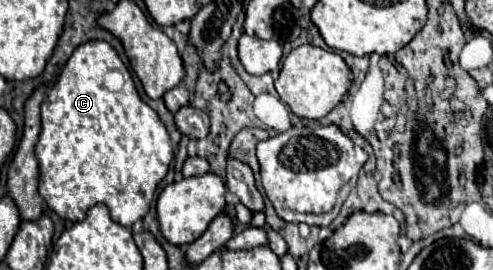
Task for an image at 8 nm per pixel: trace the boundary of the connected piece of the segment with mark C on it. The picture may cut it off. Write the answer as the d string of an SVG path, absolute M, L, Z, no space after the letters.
M88 41L74 49L58 81L48 89L46 99L42 101L42 131L36 145L36 157L40 163L38 191L60 219L72 223L82 221L90 207L104 203L116 223L132 227L134 221L148 213L156 187L168 173L174 149L164 123L158 113L140 99L134 81L114 47L106 41Z

